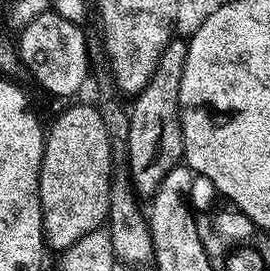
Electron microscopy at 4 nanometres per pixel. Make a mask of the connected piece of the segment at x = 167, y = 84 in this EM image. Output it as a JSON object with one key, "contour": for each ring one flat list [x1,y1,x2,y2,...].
{"contour":[[180,36,174,37,163,48,159,56,159,62,155,64,155,70,151,80,141,89,140,94,132,99,133,106,128,111,130,118,130,136,128,144,129,164,134,191,146,198,152,197,157,192,158,185,166,178,167,172,176,167,184,157,183,132,181,131,181,109,179,108,179,84,183,80,183,64,187,64,188,41]]}

